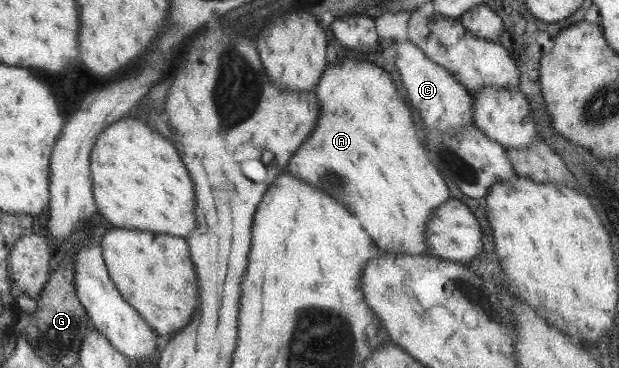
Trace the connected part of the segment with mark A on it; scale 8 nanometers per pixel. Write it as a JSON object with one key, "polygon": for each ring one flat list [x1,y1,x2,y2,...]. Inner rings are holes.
{"polygon":[[346,57,337,58,334,65,330,65,327,62,325,70,321,72,319,81,315,84,315,88,313,88,313,94,317,97,317,124,313,126,313,130,309,132,309,136,305,138,305,142,289,157,285,171,289,172,289,176,296,177,297,180,305,180,307,184,311,184,314,188,317,188,317,191,332,197,343,208,349,210,359,220,359,224,363,226,363,231,366,232,381,255,384,253,388,253,391,256,395,254,428,255,425,233,423,231,426,230,426,225,432,212,450,199,449,190,445,185,445,181,443,181,443,176,441,176,440,172,437,171,425,156,423,144,419,137,420,132,413,127,412,110,407,107,408,103,404,95,395,89,391,77,382,68,371,62]]}

